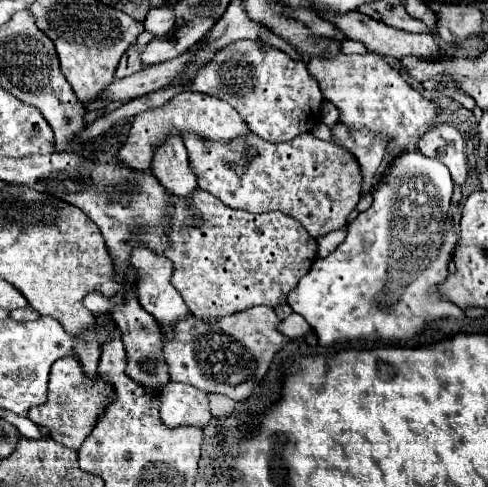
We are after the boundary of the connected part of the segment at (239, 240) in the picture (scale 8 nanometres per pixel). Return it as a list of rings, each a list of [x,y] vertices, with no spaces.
[[[171,197],[173,213],[167,231],[169,247],[167,257],[173,261],[173,285],[183,295],[189,311],[199,317],[225,317],[245,311],[255,305],[275,307],[289,291],[299,283],[299,279],[311,269],[317,255],[317,241],[309,237],[303,225],[281,213],[247,213],[247,211],[177,211],[177,197]]]

